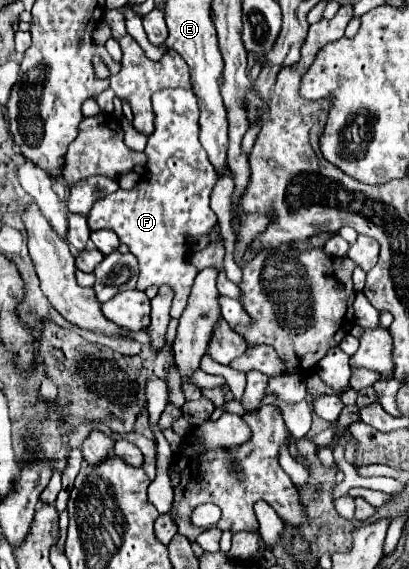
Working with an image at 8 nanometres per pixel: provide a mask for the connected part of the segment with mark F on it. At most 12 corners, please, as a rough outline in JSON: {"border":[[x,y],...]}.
{"border":[[193,90],[153,94],[147,172],[99,198],[139,262],[137,290],[171,286],[181,318],[195,240],[217,222],[217,172]]}

